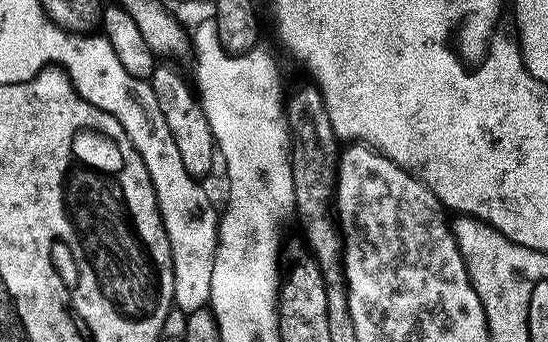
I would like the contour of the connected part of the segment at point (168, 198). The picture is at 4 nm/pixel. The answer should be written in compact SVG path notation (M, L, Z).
M61 33L53 51L67 72L73 91L91 105L107 109L120 122L133 148L143 157L143 165L147 165L151 185L157 194L157 208L171 245L176 310L190 313L208 308L211 269L215 269L217 252L218 208L213 208L208 193L197 184L200 182L183 169L175 137L171 137L171 129L167 129L167 121L160 111L149 112L141 104L140 97L129 92L131 76L123 65L119 65L119 57L115 57L111 45L103 37L93 40L91 36L89 33Z

